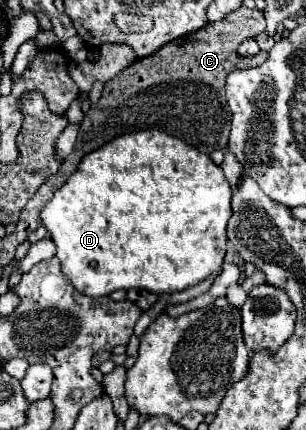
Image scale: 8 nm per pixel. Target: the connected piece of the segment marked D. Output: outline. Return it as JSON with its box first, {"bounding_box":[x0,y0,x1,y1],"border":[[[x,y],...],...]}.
{"bounding_box":[40,130,232,296],"border":[[[142,130],[118,136],[86,154],[76,172],[42,208],[40,220],[56,244],[62,272],[78,292],[108,296],[116,290],[144,288],[154,294],[174,294],[222,272],[226,224],[232,214],[230,196],[232,188],[222,168],[206,154],[166,132]]]}

